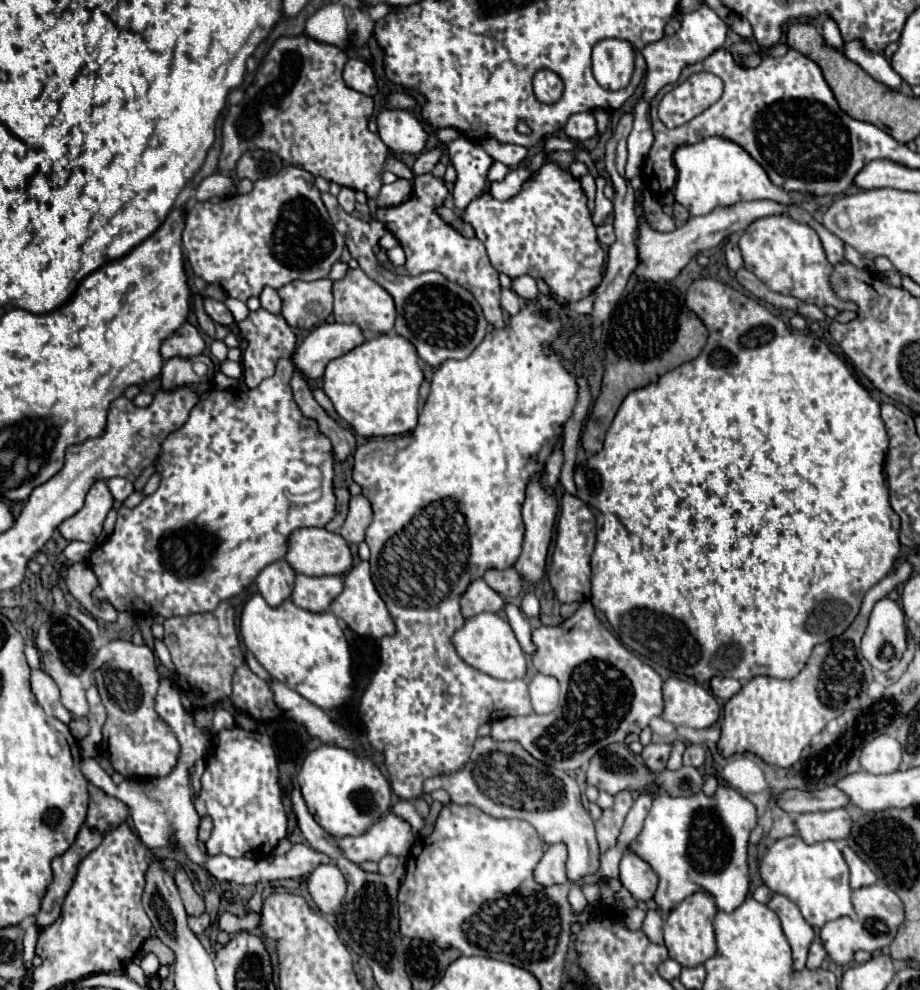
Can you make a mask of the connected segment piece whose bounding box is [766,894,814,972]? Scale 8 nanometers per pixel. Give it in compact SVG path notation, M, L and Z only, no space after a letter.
M772 894L772 898L766 904L770 910L776 912L776 916L782 922L782 930L786 934L786 940L790 942L792 948L792 958L794 958L794 970L800 972L804 970L806 964L806 954L808 954L808 946L814 940L814 930L812 926L804 920L804 916L800 914L798 906L792 904L786 896L782 894Z

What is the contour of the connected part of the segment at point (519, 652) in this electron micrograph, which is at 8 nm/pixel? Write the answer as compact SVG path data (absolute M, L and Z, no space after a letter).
M482 612L472 618L466 618L462 628L458 628L452 636L452 644L458 652L458 656L470 664L472 668L500 680L512 680L512 678L524 678L526 674L526 658L524 650L520 648L510 624L506 618L494 612Z

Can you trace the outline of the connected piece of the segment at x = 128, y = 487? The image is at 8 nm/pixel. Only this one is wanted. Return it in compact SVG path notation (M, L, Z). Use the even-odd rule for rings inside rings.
M110 478L108 480L108 488L110 488L114 500L118 500L118 502L124 502L134 492L132 482L126 480L126 478Z

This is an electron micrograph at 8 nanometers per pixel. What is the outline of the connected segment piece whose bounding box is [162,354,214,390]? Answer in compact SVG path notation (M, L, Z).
M204 354L194 356L194 358L174 356L174 358L164 362L164 368L162 368L162 388L172 390L172 388L182 386L182 384L194 384L196 382L196 374L192 372L192 362L196 362L196 360L202 360L204 364L208 364L210 370L214 370L212 360L208 356L204 356Z

